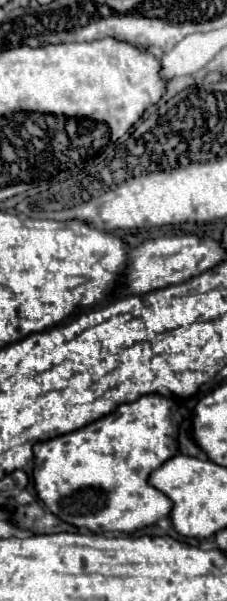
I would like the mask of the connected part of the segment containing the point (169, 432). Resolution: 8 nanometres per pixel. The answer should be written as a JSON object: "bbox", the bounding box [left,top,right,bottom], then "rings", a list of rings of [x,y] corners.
{"bbox":[34,395,188,533],"rings":[[[142,395],[132,403],[120,405],[110,415],[66,435],[58,435],[34,445],[34,489],[38,499],[62,521],[88,529],[88,531],[120,531],[132,533],[148,527],[162,517],[168,517],[172,501],[148,485],[148,475],[164,461],[176,455],[176,429],[182,419],[188,417],[188,409],[164,395]]]}

